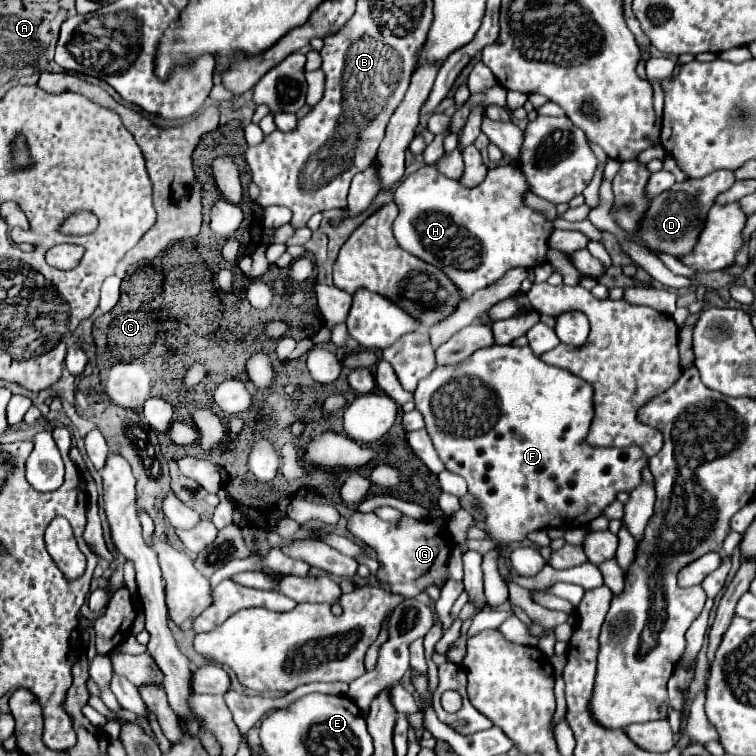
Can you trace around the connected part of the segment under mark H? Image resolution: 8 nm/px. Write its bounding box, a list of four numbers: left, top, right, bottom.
[394,165,554,297]

